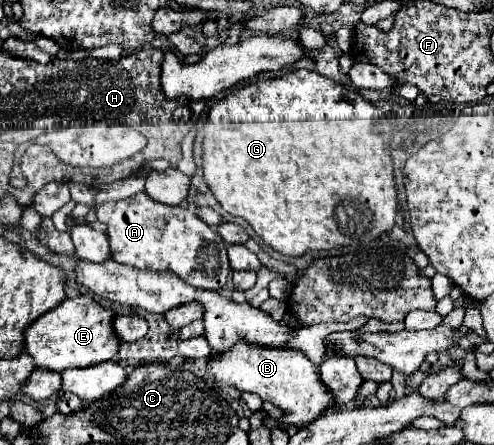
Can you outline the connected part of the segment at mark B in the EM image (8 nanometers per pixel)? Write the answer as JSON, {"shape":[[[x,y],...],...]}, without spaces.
{"shape":[[[238,340],[230,350],[214,354],[208,360],[208,372],[216,378],[218,384],[234,386],[242,392],[254,392],[262,400],[268,400],[274,406],[282,408],[286,412],[282,418],[284,426],[306,426],[316,420],[320,412],[334,404],[330,392],[318,378],[318,368],[314,368],[314,364],[294,348],[266,348]]]}

